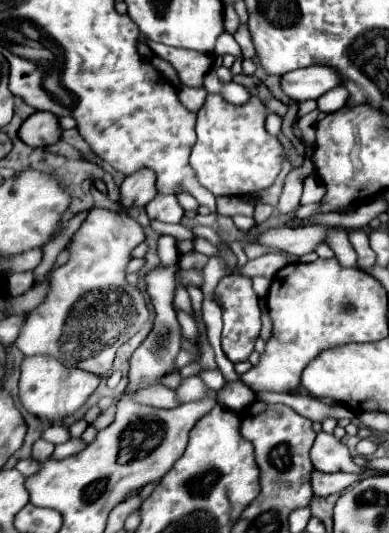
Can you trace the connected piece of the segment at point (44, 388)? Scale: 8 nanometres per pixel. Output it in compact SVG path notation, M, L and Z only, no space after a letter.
M26 356L22 360L22 366L20 366L20 400L22 400L26 410L30 410L34 416L38 416L42 420L48 420L48 422L62 420L64 416L76 412L88 400L88 396L96 390L100 380L102 378L92 376L92 372L80 372L80 368L68 368L52 356Z

